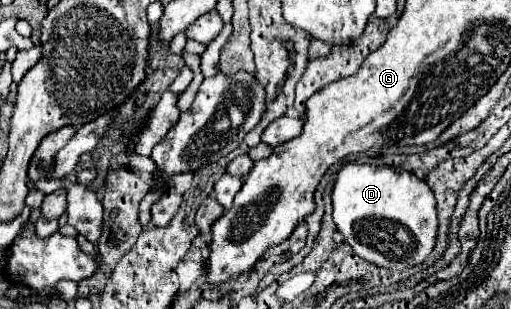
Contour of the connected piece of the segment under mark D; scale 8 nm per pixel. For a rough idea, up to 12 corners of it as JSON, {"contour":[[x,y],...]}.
{"contour":[[346,164],[338,232],[386,270],[424,262],[436,202],[394,166]]}

